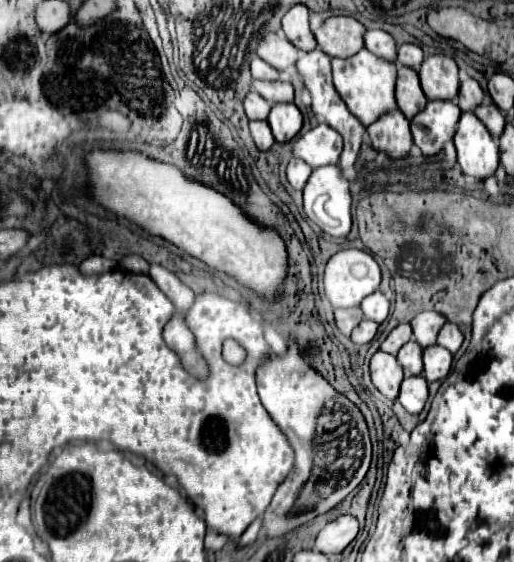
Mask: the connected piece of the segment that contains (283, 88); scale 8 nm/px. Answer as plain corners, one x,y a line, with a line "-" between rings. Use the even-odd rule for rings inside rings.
252,80
252,88
270,104
276,102
292,102
294,100
294,88
288,82
268,82
268,80

